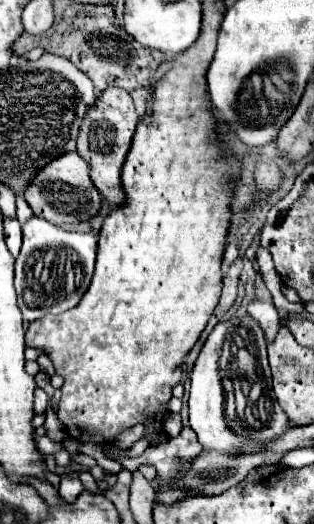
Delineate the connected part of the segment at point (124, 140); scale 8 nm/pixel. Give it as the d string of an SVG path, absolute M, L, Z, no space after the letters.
M108 86L102 92L102 96L92 104L92 108L86 112L86 118L78 134L78 154L90 164L90 176L94 186L112 206L126 204L126 192L122 188L120 174L122 174L122 164L128 156L128 148L134 138L136 126L138 126L138 114L130 94L124 88Z

